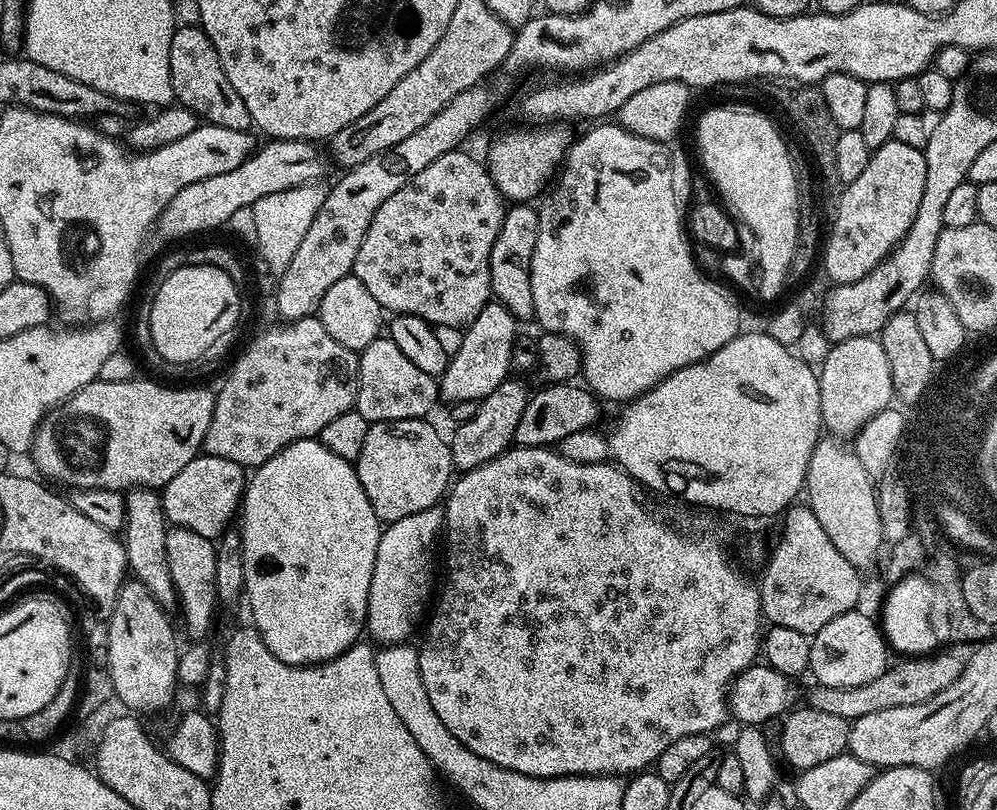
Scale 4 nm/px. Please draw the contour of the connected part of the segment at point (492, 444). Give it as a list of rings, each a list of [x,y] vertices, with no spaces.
[[[509,378],[494,390],[486,399],[480,401],[478,414],[470,418],[470,422],[455,425],[456,433],[450,436],[452,450],[452,467],[457,473],[463,474],[498,458],[514,444],[514,430],[518,430],[518,421],[522,419],[522,410],[526,410],[526,402],[530,395],[520,380]]]

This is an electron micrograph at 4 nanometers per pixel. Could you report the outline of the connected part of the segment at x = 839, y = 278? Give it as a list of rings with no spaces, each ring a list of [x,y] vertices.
[[[891,139],[873,151],[866,170],[843,189],[832,220],[832,233],[827,233],[822,248],[824,272],[833,285],[849,284],[870,274],[891,254],[906,230],[910,230],[925,187],[926,158],[921,149]]]

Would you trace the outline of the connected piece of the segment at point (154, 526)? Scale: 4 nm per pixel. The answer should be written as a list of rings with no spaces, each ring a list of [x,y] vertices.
[[[133,488],[124,497],[126,518],[122,539],[131,575],[146,586],[148,593],[166,610],[177,607],[176,591],[170,578],[170,566],[166,562],[166,534],[170,527],[164,518],[162,496],[154,488]]]

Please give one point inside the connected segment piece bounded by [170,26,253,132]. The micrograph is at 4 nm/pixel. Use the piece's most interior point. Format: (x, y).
(198, 82)

